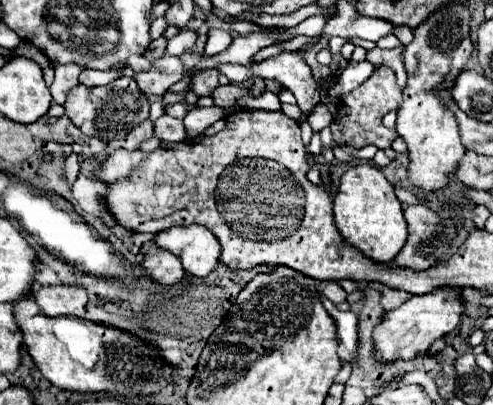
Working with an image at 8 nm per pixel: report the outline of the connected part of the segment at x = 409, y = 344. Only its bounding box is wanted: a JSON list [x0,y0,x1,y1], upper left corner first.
[374,290,464,366]

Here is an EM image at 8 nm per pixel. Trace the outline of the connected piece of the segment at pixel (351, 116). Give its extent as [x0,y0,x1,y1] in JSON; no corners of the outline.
[330,68,402,148]

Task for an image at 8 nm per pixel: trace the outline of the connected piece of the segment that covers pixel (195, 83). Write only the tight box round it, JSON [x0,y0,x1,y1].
[192,70,218,96]

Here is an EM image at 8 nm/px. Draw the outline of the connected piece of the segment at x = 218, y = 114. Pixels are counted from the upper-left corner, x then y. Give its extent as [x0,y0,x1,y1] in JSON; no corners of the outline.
[184,108,224,142]

